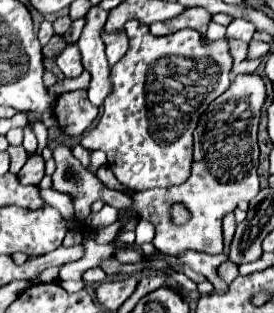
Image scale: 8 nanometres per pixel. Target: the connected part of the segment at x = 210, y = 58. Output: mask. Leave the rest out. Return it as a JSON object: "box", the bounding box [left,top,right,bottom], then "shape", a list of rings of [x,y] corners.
{"box":[81,20,233,192],"shape":[[[135,20],[127,22],[125,32],[129,36],[129,50],[121,58],[121,62],[111,68],[111,94],[103,100],[103,114],[97,126],[85,134],[81,144],[91,150],[103,150],[107,154],[107,166],[113,170],[115,178],[133,192],[183,184],[191,176],[191,134],[207,106],[231,84],[233,56],[229,44],[225,38],[203,38],[193,28],[177,30],[167,36],[153,36],[149,32],[149,26],[137,24]]]}

